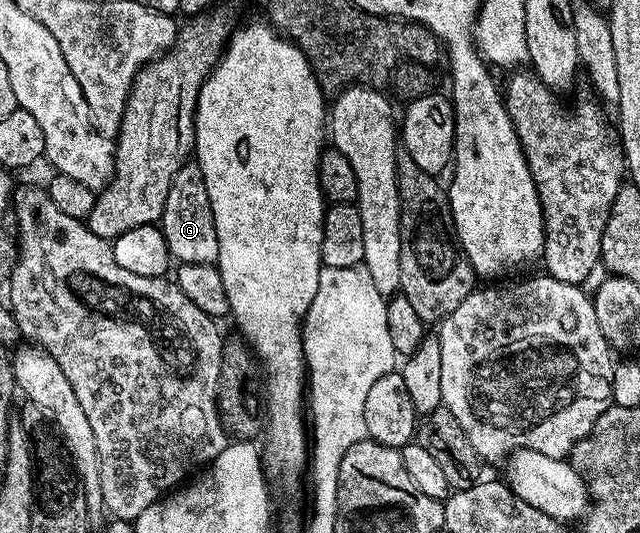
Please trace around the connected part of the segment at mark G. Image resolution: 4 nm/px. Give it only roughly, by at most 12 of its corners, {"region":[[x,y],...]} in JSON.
{"region":[[196,162],[167,190],[159,221],[169,255],[216,264],[219,238]]}

